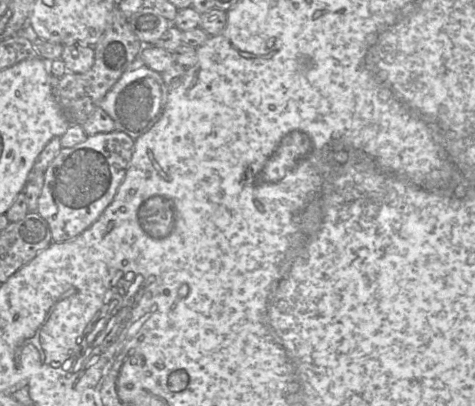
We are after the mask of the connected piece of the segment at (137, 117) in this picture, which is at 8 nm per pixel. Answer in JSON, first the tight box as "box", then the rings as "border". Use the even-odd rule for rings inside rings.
{"box":[100,55,168,141],"border":[[[138,55],[100,103],[114,121],[116,130],[129,135],[134,141],[144,135],[160,118],[168,99],[168,88],[160,73],[148,68]]]}

